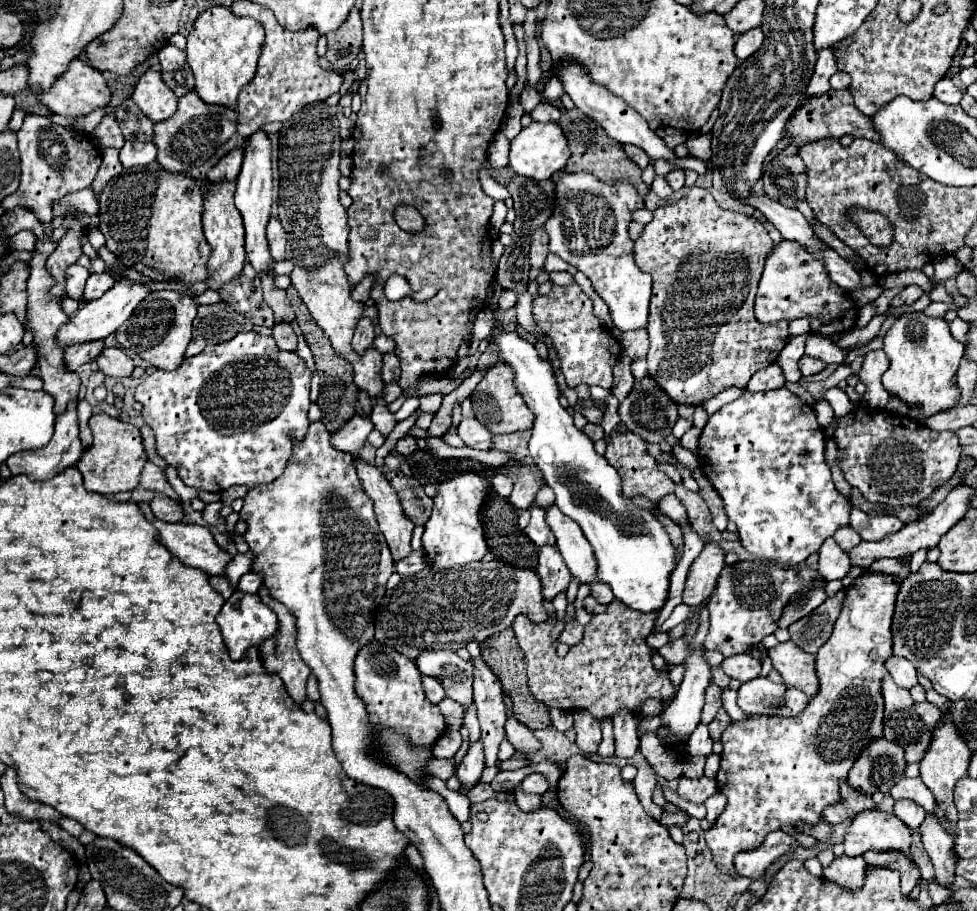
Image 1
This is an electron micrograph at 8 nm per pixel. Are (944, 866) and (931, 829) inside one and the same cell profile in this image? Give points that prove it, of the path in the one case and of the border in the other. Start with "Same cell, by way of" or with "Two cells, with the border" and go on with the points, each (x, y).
Same cell, by way of (943, 851)

